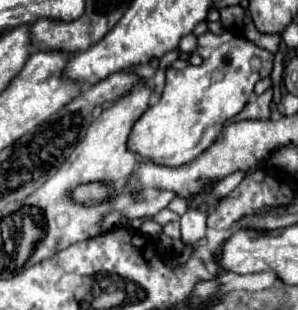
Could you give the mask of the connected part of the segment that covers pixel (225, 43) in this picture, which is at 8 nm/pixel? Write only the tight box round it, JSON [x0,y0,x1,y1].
[128,30,274,168]

